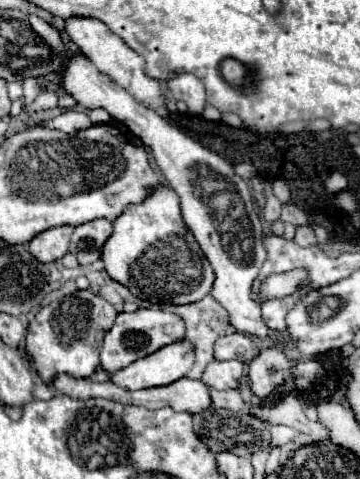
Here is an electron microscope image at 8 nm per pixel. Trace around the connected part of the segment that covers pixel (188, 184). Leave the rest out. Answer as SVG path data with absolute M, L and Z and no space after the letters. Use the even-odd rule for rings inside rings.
M71 55L59 73L61 87L85 109L103 107L107 113L127 125L151 151L171 189L181 199L181 215L187 229L193 233L203 253L215 271L215 283L211 295L227 309L231 325L237 331L257 337L275 337L279 345L285 343L285 335L269 329L261 319L261 307L251 297L251 285L257 279L265 261L263 227L253 205L251 189L245 179L235 175L233 167L217 153L205 149L199 141L191 139L175 125L167 123L155 111L143 107L135 97L123 91L109 75L101 73L85 55Z

